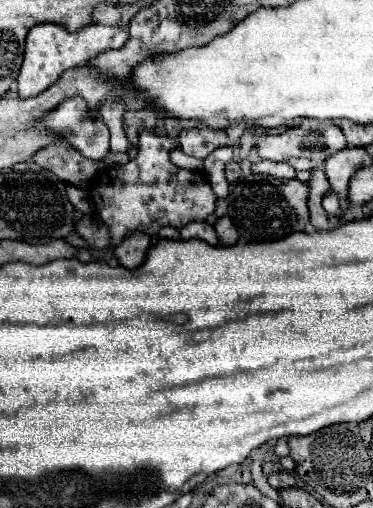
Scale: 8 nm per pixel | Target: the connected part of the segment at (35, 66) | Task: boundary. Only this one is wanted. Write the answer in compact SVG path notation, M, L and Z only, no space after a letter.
M45 22L37 24L31 28L25 44L25 58L23 66L19 70L19 96L21 98L31 98L47 90L67 68L75 68L91 60L93 56L105 52L107 48L121 48L127 40L127 30L123 28L113 28L113 26L103 26L103 24L91 24L87 28L81 28L77 32L67 32L63 26Z

